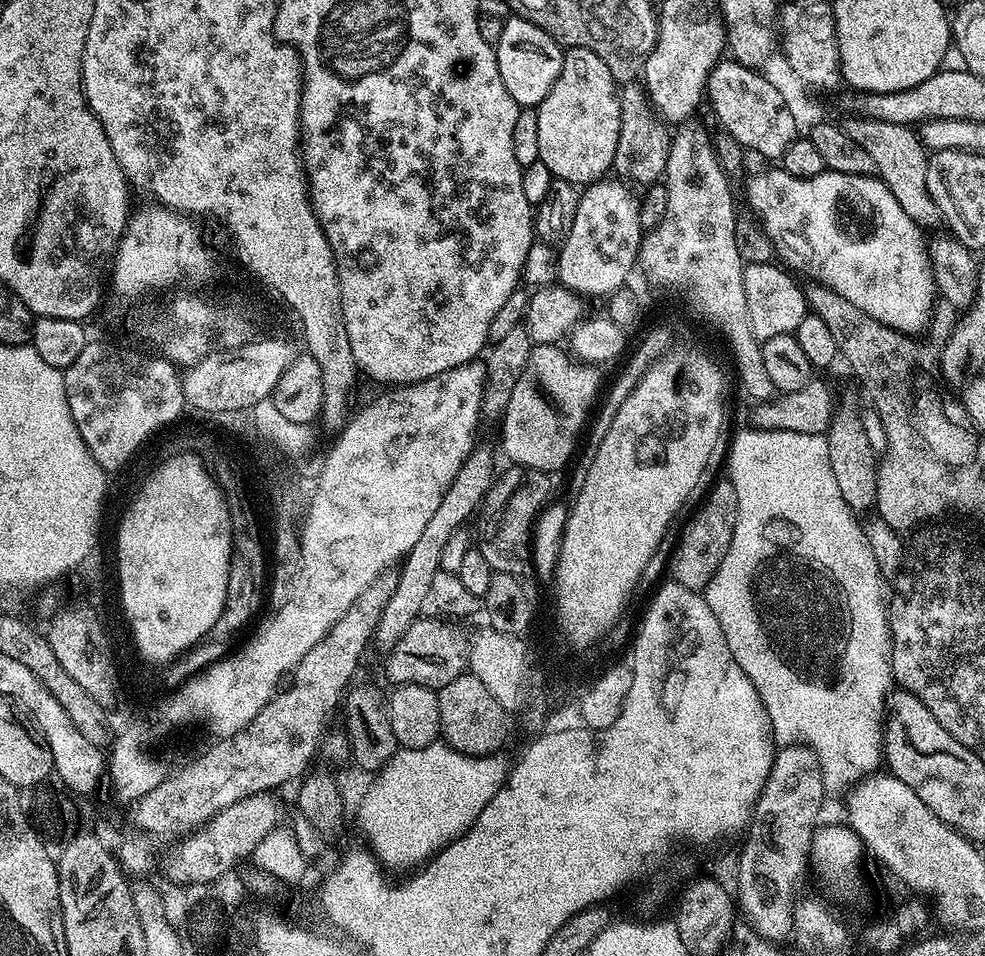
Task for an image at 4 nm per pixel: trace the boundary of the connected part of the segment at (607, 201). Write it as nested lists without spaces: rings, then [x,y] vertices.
[[[605,178],[581,191],[574,226],[570,226],[570,234],[558,248],[556,274],[561,285],[586,298],[608,298],[629,283],[628,275],[638,264],[642,239],[640,201],[631,190],[623,179]]]

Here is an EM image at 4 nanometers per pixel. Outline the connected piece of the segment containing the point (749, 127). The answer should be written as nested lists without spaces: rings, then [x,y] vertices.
[[[731,58],[721,59],[708,75],[706,98],[712,102],[723,131],[749,153],[757,152],[772,160],[768,162],[779,161],[798,138],[789,107],[777,90],[766,82],[760,70],[748,68]]]

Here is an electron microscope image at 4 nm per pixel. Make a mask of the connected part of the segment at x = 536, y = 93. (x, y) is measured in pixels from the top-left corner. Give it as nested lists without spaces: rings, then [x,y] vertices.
[[[515,14],[505,19],[502,38],[494,47],[498,74],[502,74],[502,82],[506,82],[506,90],[510,90],[510,98],[514,98],[514,102],[521,108],[535,109],[546,98],[546,94],[550,94],[562,70],[565,49],[557,44],[554,38],[550,38],[546,30]]]

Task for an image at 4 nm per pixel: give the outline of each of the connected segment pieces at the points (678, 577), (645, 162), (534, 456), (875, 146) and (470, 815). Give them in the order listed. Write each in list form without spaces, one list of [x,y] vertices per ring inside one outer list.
[[[721,478],[708,492],[704,505],[688,520],[688,525],[680,532],[680,541],[672,552],[672,561],[668,564],[671,583],[686,586],[686,590],[703,593],[714,578],[726,550],[730,550],[730,538],[738,518],[738,494],[734,494],[731,480]]]
[[[639,83],[623,85],[618,95],[620,129],[618,130],[618,150],[614,154],[612,163],[615,175],[633,185],[655,184],[668,170],[668,155],[672,152],[672,132],[650,103],[647,91]]]
[[[556,344],[535,345],[510,394],[502,423],[504,452],[512,459],[509,461],[513,465],[555,474],[568,459],[573,459],[577,451],[576,435],[583,424],[585,427],[597,403],[601,391],[600,376],[591,363],[573,358],[567,351],[564,353],[562,348]]]
[[[857,117],[854,122],[847,123],[850,138],[874,161],[875,175],[883,181],[897,198],[898,204],[909,215],[910,219],[921,229],[929,230],[943,221],[937,203],[930,198],[926,187],[926,166],[929,153],[919,135],[909,126],[892,122],[880,122],[878,119],[862,119]]]
[[[443,742],[425,748],[400,748],[371,778],[372,785],[360,800],[360,828],[368,839],[371,855],[388,868],[412,868],[423,865],[441,852],[447,844],[467,832],[486,810],[486,802],[498,794],[510,771],[503,755],[463,756]]]

